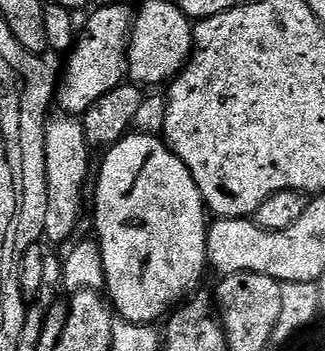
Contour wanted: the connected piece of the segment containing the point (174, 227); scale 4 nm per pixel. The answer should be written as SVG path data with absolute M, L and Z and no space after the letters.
M129 134L107 149L103 156L100 177L96 180L94 236L102 250L106 296L120 320L155 325L156 320L163 321L181 301L195 293L192 291L199 286L204 268L206 272L209 267L210 216L190 170L186 170L159 135Z

